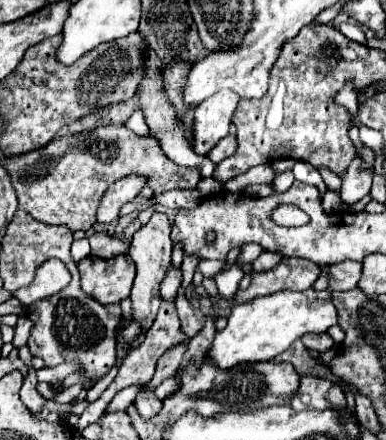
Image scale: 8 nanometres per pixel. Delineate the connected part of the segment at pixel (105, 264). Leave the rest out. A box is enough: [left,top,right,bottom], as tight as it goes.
[78,255,136,305]

